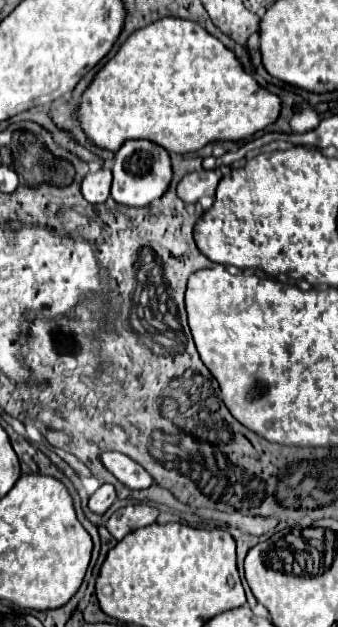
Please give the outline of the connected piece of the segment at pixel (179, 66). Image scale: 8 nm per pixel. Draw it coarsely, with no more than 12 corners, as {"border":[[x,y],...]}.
{"border":[[199,23],[133,33],[85,89],[117,151],[239,141],[281,99]]}

